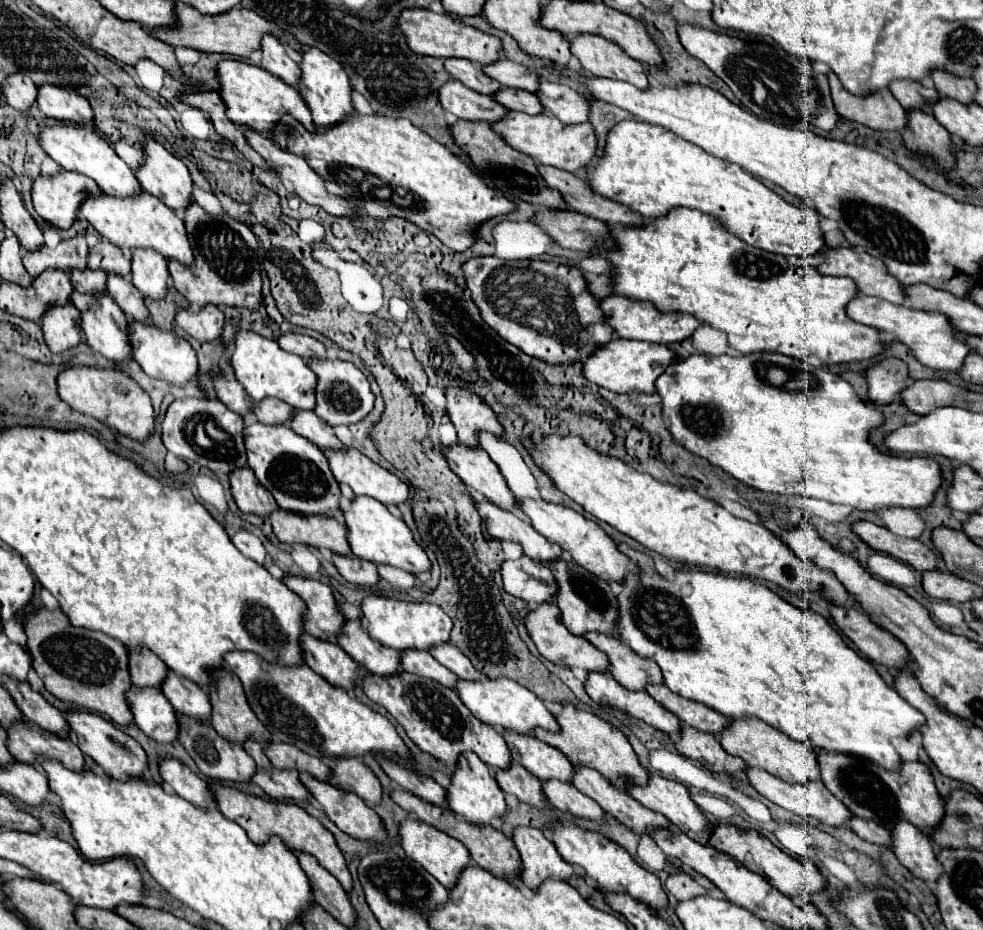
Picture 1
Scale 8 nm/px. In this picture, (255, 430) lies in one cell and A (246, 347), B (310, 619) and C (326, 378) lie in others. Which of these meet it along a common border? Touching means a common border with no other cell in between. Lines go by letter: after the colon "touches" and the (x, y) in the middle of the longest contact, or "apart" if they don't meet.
A: apart
B: apart
C: apart

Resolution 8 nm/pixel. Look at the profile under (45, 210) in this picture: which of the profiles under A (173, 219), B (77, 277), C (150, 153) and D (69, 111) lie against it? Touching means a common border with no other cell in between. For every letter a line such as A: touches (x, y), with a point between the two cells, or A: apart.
A: touches (84, 199)
B: apart
C: apart
D: apart

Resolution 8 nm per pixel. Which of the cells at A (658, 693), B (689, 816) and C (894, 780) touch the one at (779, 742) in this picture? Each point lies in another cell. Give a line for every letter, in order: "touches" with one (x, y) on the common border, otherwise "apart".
A: touches (724, 727)
B: apart
C: touches (816, 762)

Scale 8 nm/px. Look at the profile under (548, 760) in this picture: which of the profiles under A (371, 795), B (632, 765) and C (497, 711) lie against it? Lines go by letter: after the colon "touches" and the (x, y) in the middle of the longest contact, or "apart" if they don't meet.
A: apart
B: touches (553, 747)
C: touches (516, 731)

